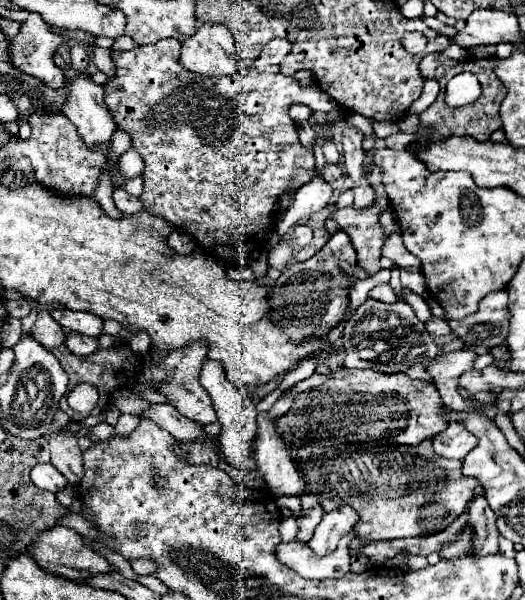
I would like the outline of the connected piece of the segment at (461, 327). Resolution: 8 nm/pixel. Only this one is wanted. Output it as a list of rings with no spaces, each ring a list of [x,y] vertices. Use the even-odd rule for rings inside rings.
[[[506,290],[490,292],[486,294],[480,304],[478,312],[460,318],[460,320],[450,320],[446,318],[444,306],[440,302],[430,300],[430,310],[436,318],[442,318],[448,322],[452,328],[452,334],[466,344],[472,346],[484,346],[484,348],[494,348],[504,344],[504,338],[508,336],[508,294]]]

